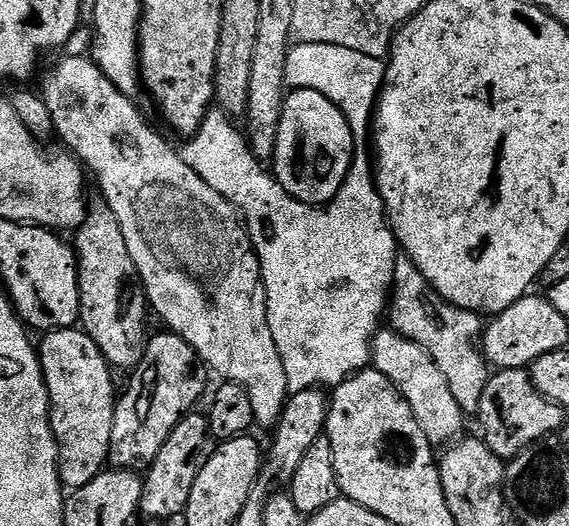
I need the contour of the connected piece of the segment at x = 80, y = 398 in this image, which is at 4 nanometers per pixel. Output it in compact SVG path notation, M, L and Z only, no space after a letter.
M67 327L61 331L49 331L41 339L44 340L38 343L38 354L48 390L48 421L52 424L52 435L56 438L61 484L68 489L90 485L90 481L94 481L94 477L98 477L109 462L110 433L114 429L118 398L118 387L116 391L116 383L112 380L113 368L109 367L98 345L90 341L83 329Z

